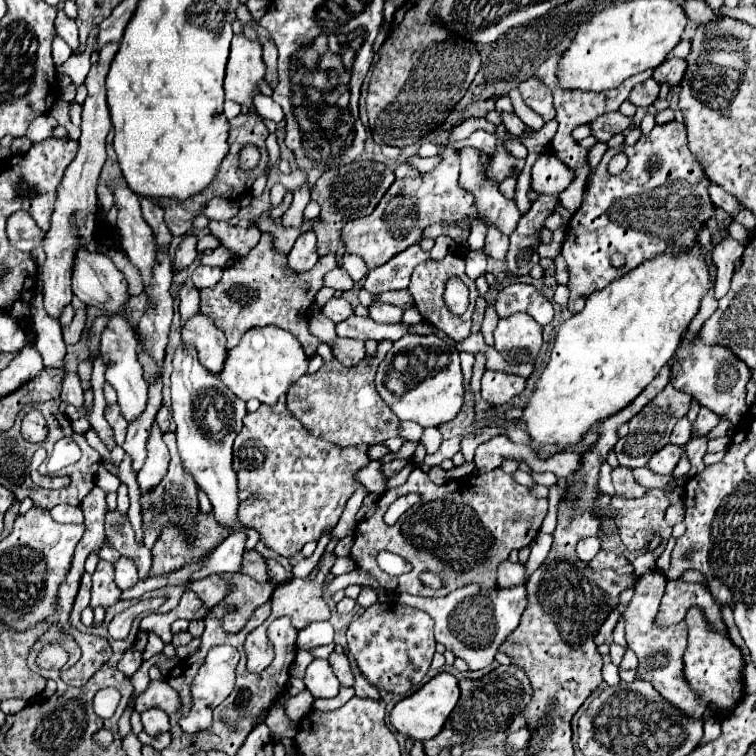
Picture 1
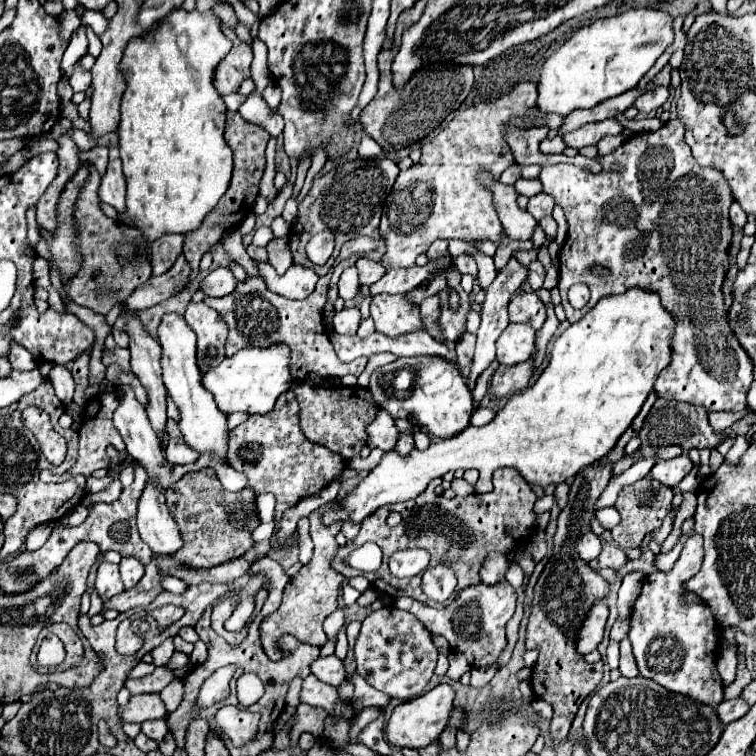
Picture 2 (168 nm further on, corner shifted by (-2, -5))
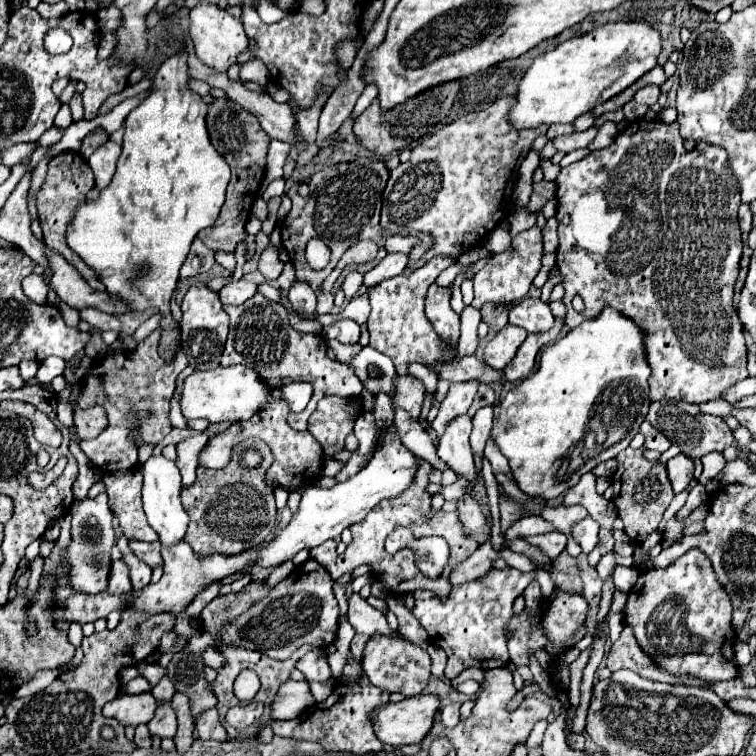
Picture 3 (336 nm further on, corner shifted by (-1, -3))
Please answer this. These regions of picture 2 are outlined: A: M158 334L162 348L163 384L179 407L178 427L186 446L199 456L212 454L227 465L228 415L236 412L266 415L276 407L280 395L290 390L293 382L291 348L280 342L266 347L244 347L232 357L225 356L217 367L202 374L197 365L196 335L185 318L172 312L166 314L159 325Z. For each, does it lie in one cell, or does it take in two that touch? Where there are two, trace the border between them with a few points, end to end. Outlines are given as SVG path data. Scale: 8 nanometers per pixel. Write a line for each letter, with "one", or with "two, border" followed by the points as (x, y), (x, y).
A: two, border (203, 374), (201, 378), (203, 386), (212, 395), (216, 405), (227, 415)

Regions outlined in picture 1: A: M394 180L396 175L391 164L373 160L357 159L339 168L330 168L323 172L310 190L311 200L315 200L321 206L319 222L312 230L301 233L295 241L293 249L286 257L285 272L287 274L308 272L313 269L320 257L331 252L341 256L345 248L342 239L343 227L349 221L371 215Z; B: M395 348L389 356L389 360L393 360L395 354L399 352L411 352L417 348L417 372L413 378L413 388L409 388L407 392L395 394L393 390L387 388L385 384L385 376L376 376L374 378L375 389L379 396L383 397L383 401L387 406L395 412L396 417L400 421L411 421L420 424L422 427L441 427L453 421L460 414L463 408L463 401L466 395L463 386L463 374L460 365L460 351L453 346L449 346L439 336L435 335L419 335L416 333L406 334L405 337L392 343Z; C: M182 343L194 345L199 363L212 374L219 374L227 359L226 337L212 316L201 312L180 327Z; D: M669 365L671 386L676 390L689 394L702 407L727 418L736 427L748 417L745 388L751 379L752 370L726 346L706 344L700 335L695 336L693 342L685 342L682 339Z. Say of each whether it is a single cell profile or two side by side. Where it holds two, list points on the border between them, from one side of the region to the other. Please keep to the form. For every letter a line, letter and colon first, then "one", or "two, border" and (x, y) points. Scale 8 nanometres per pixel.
A: two, border (311, 231), (315, 234), (316, 252), (320, 256)
B: one
C: one
D: one

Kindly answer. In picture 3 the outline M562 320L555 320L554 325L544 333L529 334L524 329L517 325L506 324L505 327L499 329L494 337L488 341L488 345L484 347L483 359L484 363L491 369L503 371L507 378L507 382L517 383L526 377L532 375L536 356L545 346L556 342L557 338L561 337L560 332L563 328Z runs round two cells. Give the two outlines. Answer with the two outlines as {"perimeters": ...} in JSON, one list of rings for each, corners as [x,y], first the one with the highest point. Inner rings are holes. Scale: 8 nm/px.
{"perimeters":[[[[557,319],[549,331],[540,334],[529,334],[526,337],[512,361],[503,370],[507,382],[517,383],[532,375],[539,351],[561,337],[560,332],[563,324],[562,320]]],[[[506,324],[505,327],[496,332],[494,337],[488,341],[488,345],[484,347],[482,355],[484,363],[491,369],[503,371],[528,335],[527,331],[517,325]]]]}

